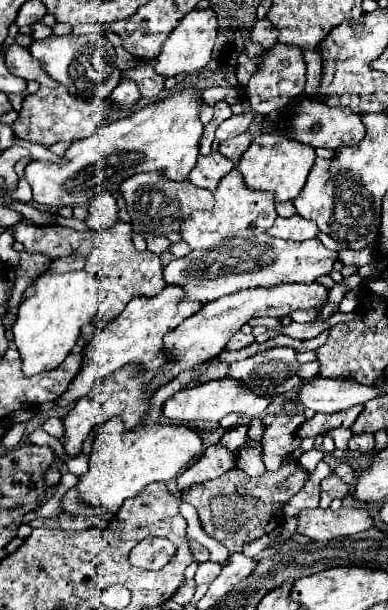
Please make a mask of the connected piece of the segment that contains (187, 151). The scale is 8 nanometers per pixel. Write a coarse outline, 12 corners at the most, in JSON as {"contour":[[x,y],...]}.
{"contour":[[188,88],[28,162],[34,202],[84,206],[126,178],[184,182],[204,104]]}

